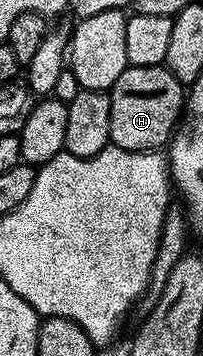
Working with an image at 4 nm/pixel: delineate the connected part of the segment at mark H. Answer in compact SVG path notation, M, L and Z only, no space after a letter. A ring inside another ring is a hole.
M130 65L108 90L111 99L109 140L121 149L157 151L168 146L183 117L186 86L165 65Z

